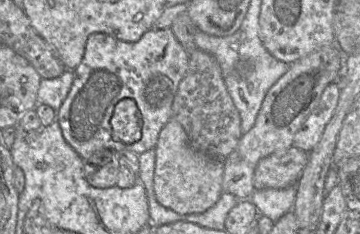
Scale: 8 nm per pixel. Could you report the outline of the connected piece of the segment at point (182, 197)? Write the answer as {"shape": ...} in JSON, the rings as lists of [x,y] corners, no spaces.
{"shape":[[[170,119],[161,129],[155,146],[154,193],[157,201],[178,214],[203,213],[220,198],[224,160],[195,150],[182,125]]]}

